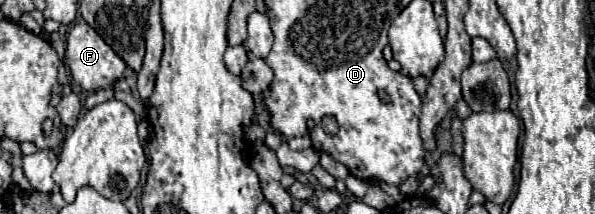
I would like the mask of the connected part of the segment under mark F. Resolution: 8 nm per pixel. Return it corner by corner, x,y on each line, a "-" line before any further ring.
79,20
67,34
67,66
73,80
85,90
111,88
127,70
127,64
121,60
121,56
117,56
115,50
85,20

